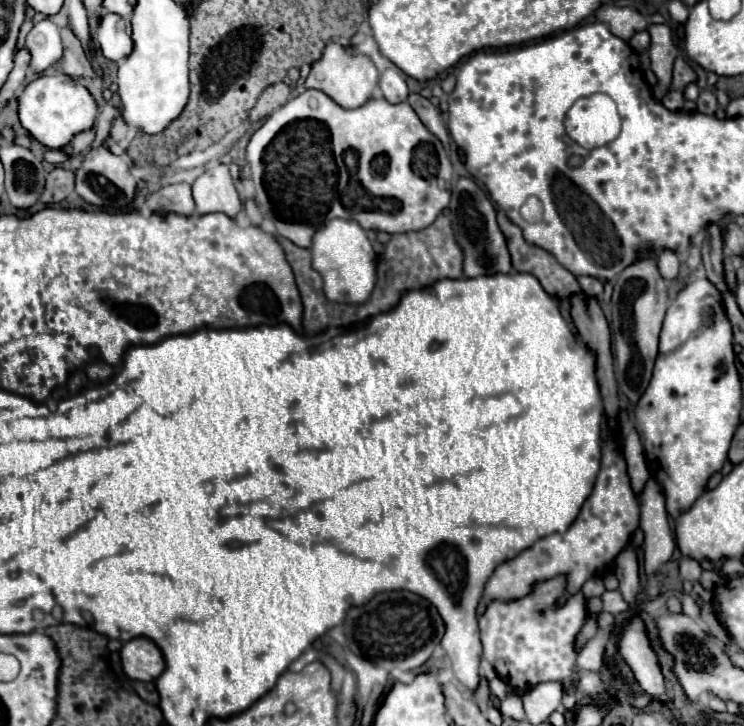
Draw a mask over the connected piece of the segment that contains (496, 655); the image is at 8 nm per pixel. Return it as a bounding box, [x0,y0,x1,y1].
[478,574,608,702]

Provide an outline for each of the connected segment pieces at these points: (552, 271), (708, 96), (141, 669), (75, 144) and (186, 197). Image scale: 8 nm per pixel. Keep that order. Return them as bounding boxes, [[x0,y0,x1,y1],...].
[[498,210,580,298],[696,92,718,116],[120,638,164,682],[72,126,96,154],[146,182,196,216]]

